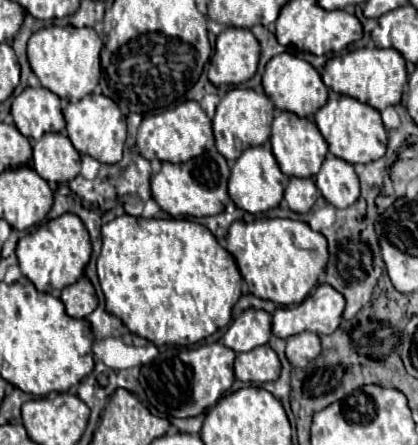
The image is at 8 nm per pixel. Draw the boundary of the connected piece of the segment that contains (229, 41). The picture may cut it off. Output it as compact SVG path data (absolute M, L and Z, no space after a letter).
M224 29L216 39L208 79L212 85L240 85L254 77L260 59L260 45L250 29Z

